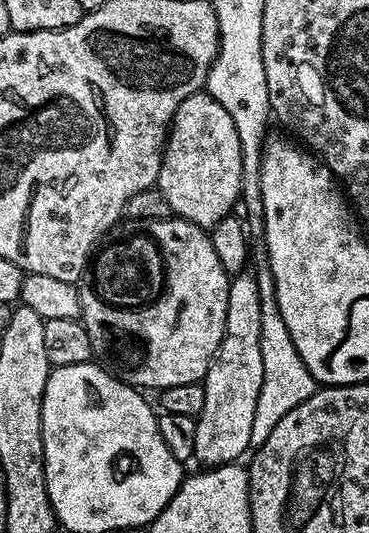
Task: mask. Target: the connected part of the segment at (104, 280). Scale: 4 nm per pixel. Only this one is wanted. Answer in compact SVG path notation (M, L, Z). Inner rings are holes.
M146 235L127 237L124 241L105 245L98 250L93 261L93 288L99 294L99 298L116 309L137 309L156 301L165 288L163 255L158 245Z

